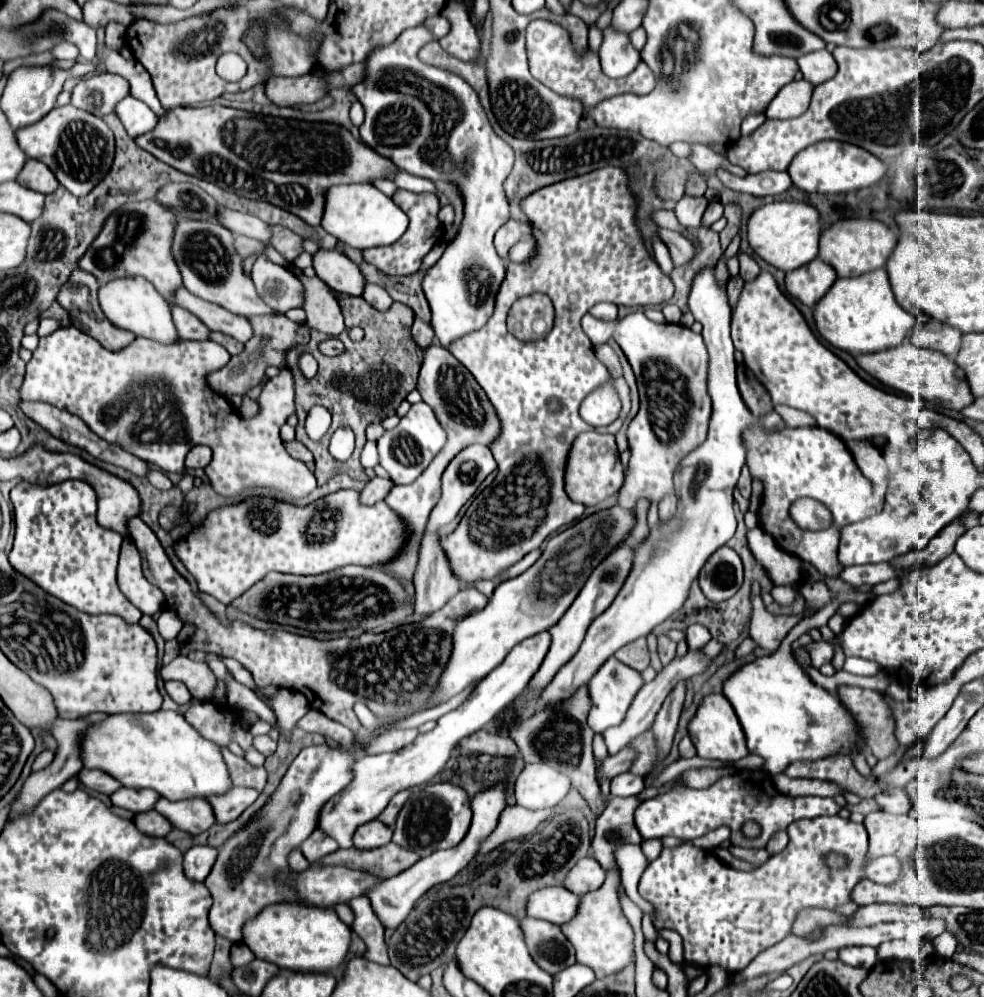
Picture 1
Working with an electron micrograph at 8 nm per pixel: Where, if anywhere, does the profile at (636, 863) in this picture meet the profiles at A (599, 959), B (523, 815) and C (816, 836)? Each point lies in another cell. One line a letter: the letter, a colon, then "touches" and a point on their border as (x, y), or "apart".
A: touches (620, 877)
B: apart
C: touches (641, 895)

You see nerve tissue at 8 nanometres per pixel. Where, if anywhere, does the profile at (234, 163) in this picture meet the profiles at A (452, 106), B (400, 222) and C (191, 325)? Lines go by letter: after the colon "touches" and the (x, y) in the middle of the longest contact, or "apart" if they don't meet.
A: touches (381, 154)
B: touches (339, 185)
C: apart

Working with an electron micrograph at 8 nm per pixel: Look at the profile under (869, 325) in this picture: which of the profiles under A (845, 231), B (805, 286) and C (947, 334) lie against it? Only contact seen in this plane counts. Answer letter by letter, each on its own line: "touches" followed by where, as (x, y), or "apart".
A: touches (861, 274)
B: touches (827, 293)
C: touches (916, 326)

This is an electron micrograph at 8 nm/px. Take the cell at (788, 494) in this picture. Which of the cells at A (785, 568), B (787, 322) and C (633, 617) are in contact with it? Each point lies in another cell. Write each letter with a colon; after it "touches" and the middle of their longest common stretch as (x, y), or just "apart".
A: touches (778, 545)
B: touches (831, 432)
C: touches (758, 429)

